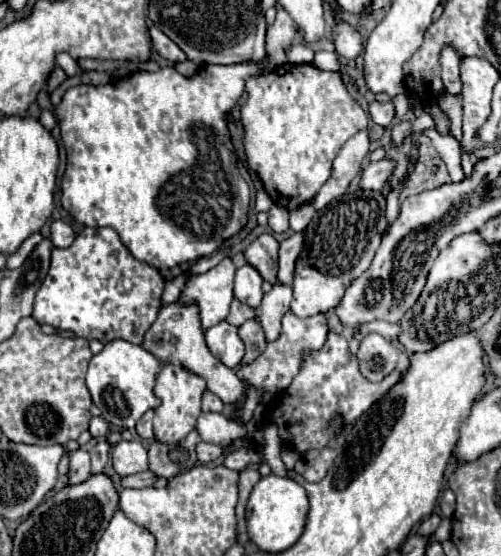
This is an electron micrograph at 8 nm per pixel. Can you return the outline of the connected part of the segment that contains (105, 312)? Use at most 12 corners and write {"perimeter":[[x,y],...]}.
{"perimeter":[[112,227],[52,249],[32,317],[142,345],[160,271]]}

